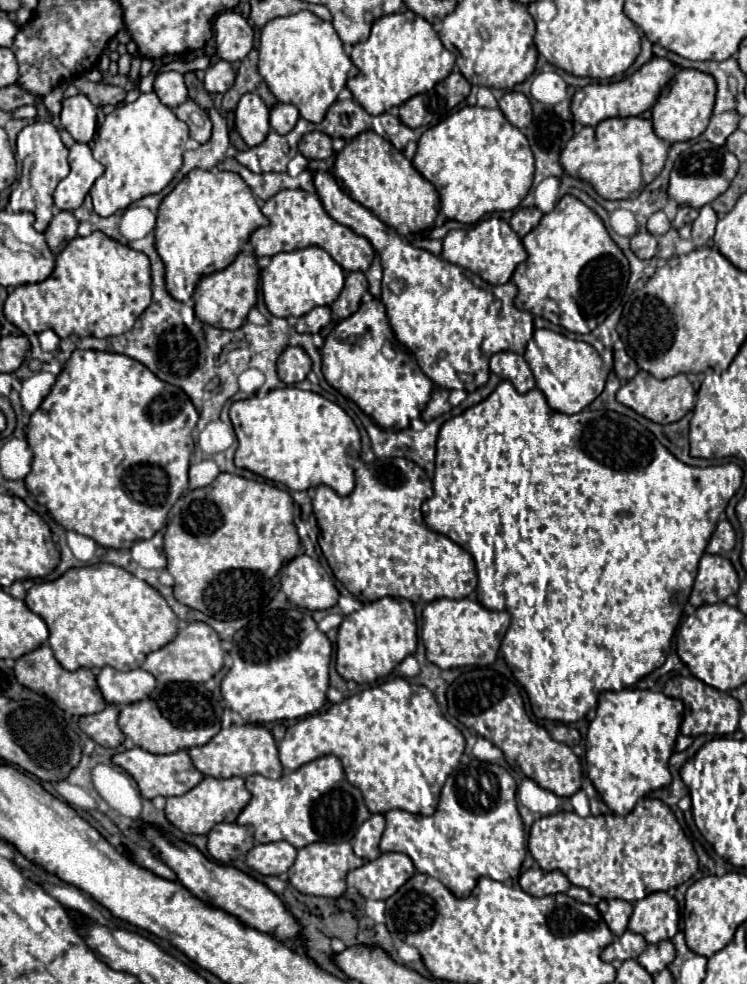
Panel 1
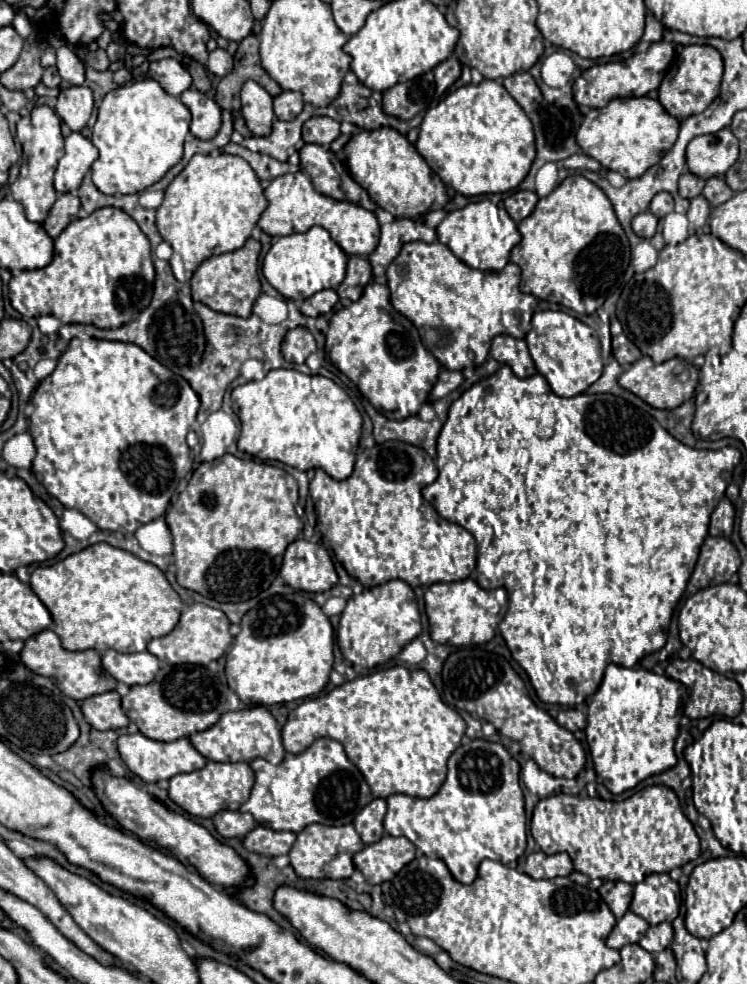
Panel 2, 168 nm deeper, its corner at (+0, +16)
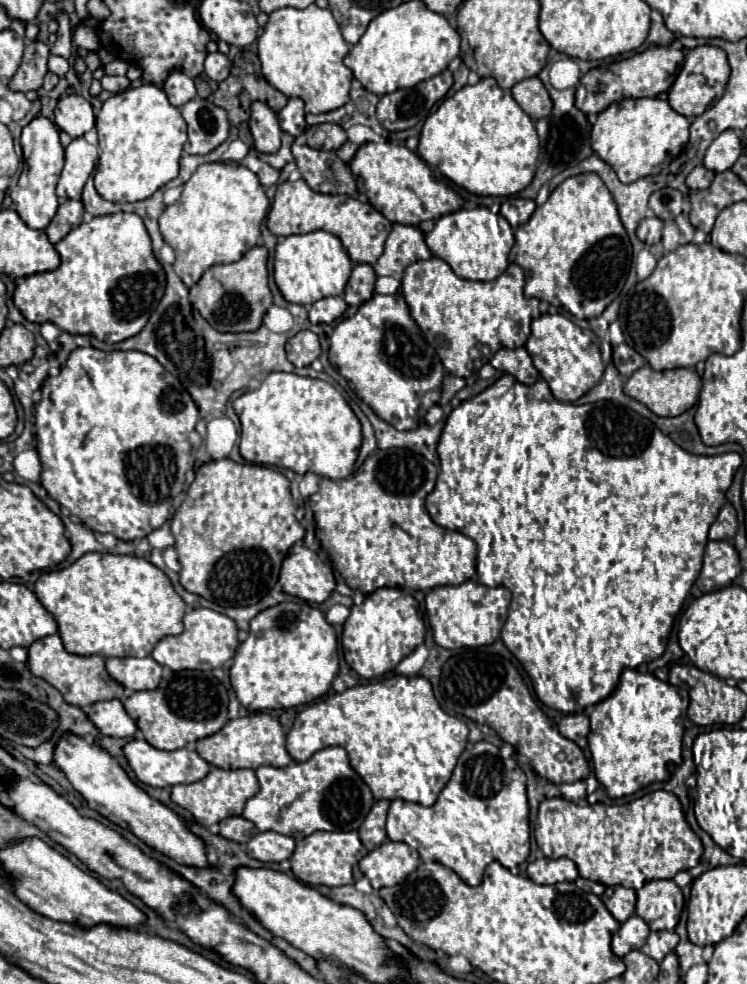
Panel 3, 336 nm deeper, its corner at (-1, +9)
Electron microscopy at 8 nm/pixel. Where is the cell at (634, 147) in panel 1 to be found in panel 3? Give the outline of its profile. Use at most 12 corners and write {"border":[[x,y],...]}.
{"border":[[624,99],[592,125],[622,183],[662,171],[690,121],[664,99]]}

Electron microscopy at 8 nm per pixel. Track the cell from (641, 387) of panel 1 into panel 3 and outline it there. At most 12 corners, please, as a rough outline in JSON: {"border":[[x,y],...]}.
{"border":[[638,369],[624,393],[658,417],[688,411],[702,389],[694,369]]}

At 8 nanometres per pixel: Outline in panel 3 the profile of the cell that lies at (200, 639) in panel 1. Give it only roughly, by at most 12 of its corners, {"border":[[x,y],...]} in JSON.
{"border":[[192,609],[184,633],[152,657],[172,671],[210,671],[238,649],[236,623]]}

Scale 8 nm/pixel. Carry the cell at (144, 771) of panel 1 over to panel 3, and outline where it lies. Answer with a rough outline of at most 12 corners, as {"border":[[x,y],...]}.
{"border":[[130,739],[124,755],[150,787],[204,779],[210,765],[186,747],[160,751]]}

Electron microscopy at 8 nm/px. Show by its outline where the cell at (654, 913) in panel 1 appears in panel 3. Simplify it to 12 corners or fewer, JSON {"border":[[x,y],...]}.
{"border":[[674,881],[638,891],[636,915],[650,931],[672,931],[684,907]]}

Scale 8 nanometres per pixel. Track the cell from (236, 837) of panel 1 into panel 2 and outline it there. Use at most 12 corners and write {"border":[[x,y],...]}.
{"border":[[221,810],[213,824],[223,838],[245,838],[251,814]]}

